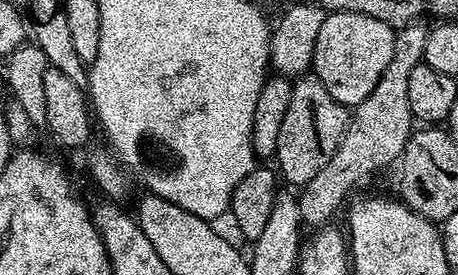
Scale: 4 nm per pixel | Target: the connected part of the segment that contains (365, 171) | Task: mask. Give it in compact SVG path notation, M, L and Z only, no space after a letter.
M409 25L401 27L396 31L396 40L394 41L394 57L390 57L390 65L386 65L386 73L382 73L382 77L378 77L378 85L374 85L374 93L370 93L370 97L366 97L366 101L362 101L348 116L348 127L344 130L342 141L338 145L338 149L334 153L334 157L330 157L330 161L326 161L326 165L322 165L322 169L318 169L318 173L314 173L314 177L309 183L305 183L299 192L300 201L300 221L301 224L307 225L309 228L319 229L329 222L328 219L336 210L345 206L346 200L353 194L352 187L356 187L359 183L367 181L371 175L379 173L383 167L388 167L397 162L400 154L406 149L406 141L412 135L414 130L414 120L410 113L410 72L412 72L424 58L424 50L426 49L426 37L429 33L427 26Z

